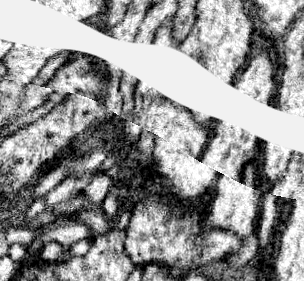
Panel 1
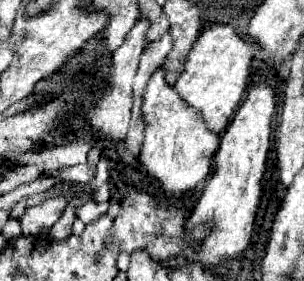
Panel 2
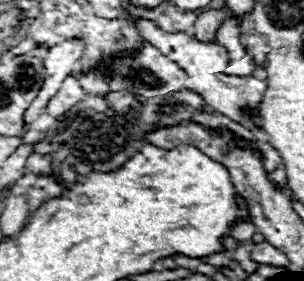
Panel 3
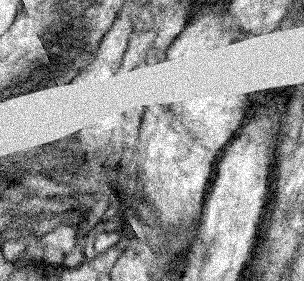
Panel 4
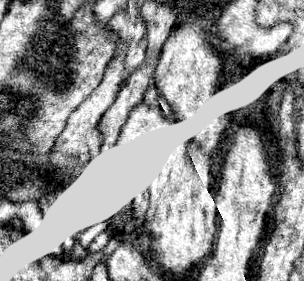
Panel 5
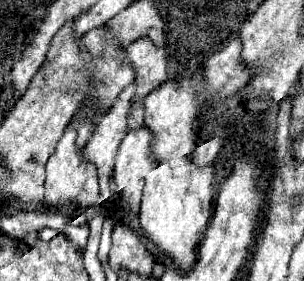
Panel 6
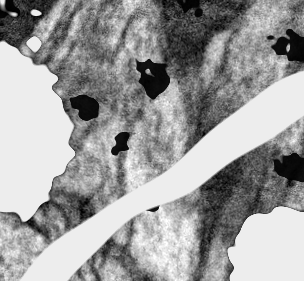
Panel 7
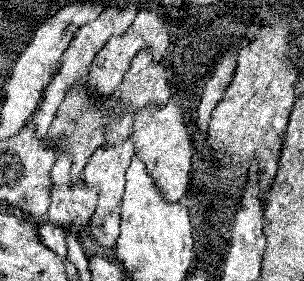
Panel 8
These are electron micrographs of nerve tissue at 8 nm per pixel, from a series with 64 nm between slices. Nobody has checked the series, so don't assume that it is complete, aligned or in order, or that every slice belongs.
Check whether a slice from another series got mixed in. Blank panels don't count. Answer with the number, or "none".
3

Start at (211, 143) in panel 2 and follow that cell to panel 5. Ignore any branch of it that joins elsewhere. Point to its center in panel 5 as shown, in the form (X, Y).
(181, 199)

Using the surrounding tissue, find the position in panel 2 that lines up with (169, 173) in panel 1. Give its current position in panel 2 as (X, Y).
(163, 156)

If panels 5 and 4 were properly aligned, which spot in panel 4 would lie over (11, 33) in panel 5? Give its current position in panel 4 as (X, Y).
(21, 34)

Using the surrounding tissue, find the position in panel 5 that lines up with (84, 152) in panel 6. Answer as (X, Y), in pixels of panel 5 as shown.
(86, 136)

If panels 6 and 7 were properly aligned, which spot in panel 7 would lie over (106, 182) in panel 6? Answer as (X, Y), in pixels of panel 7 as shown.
(115, 165)

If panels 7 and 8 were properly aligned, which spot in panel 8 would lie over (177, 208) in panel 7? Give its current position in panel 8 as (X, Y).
(169, 195)

